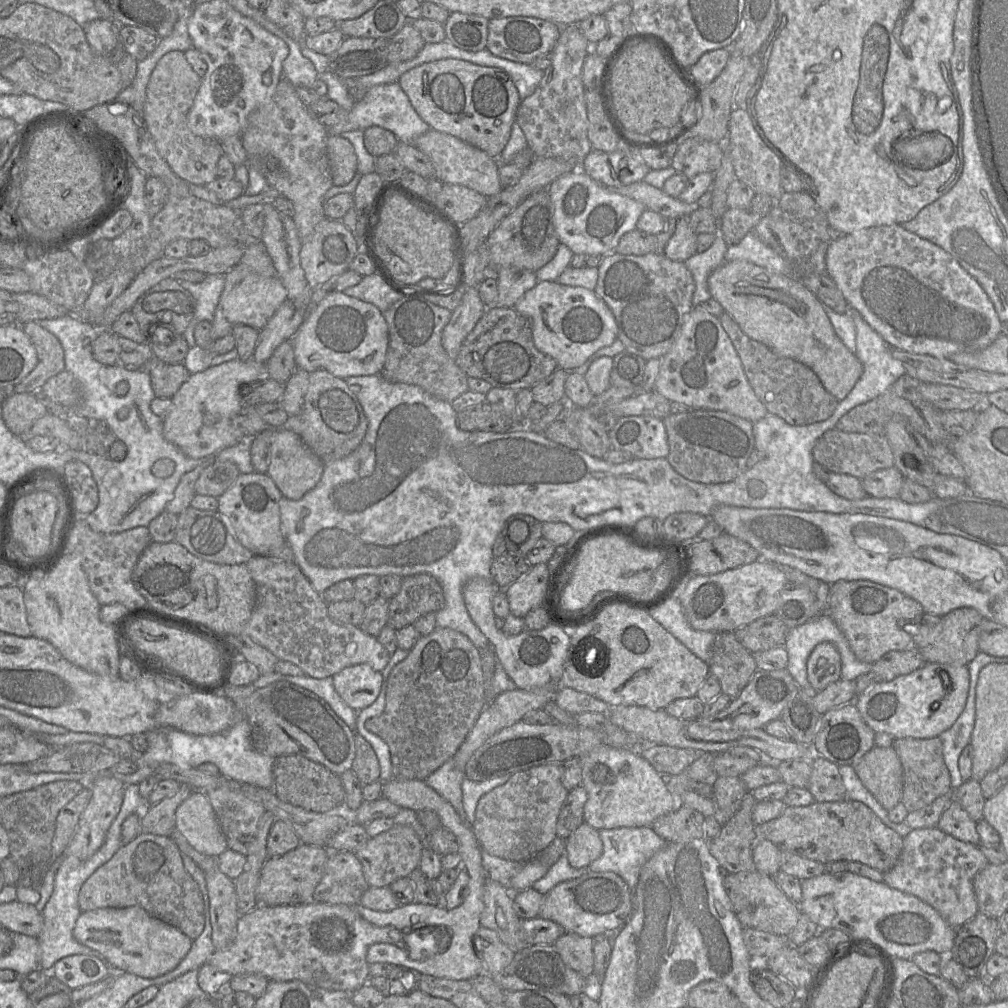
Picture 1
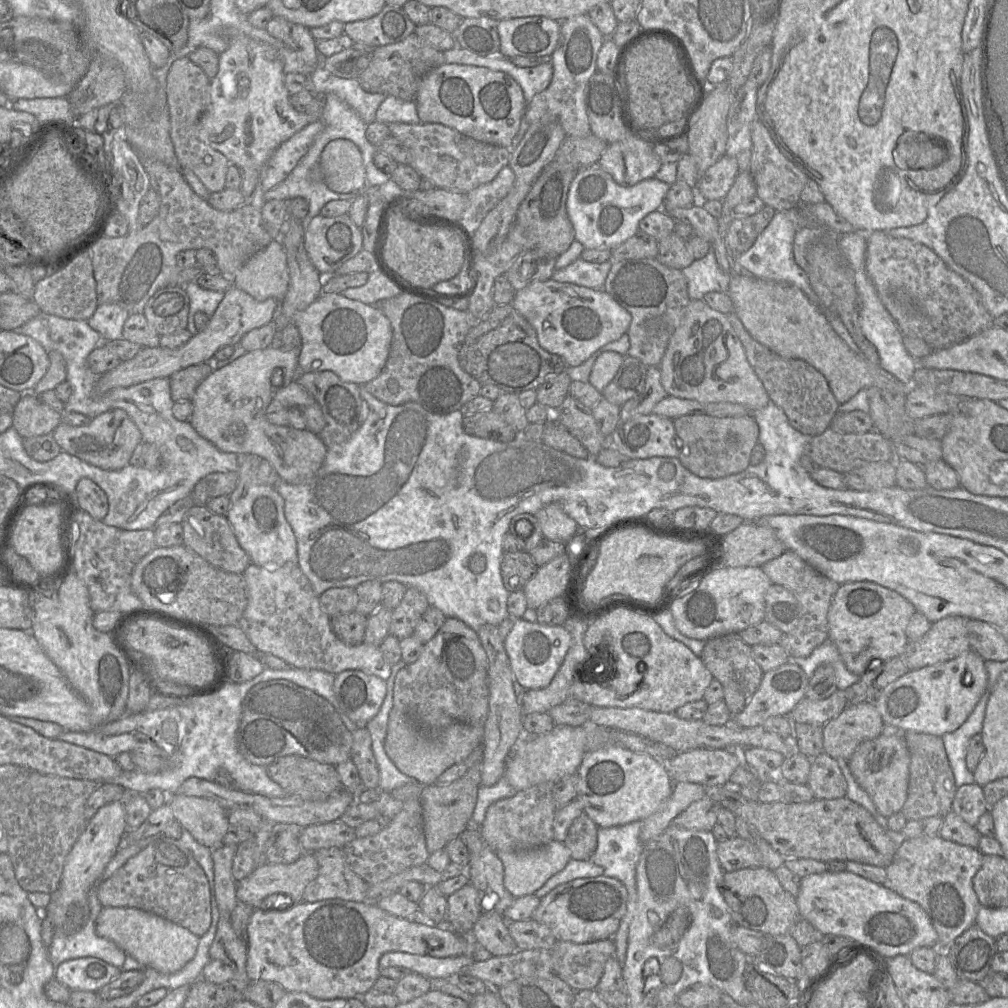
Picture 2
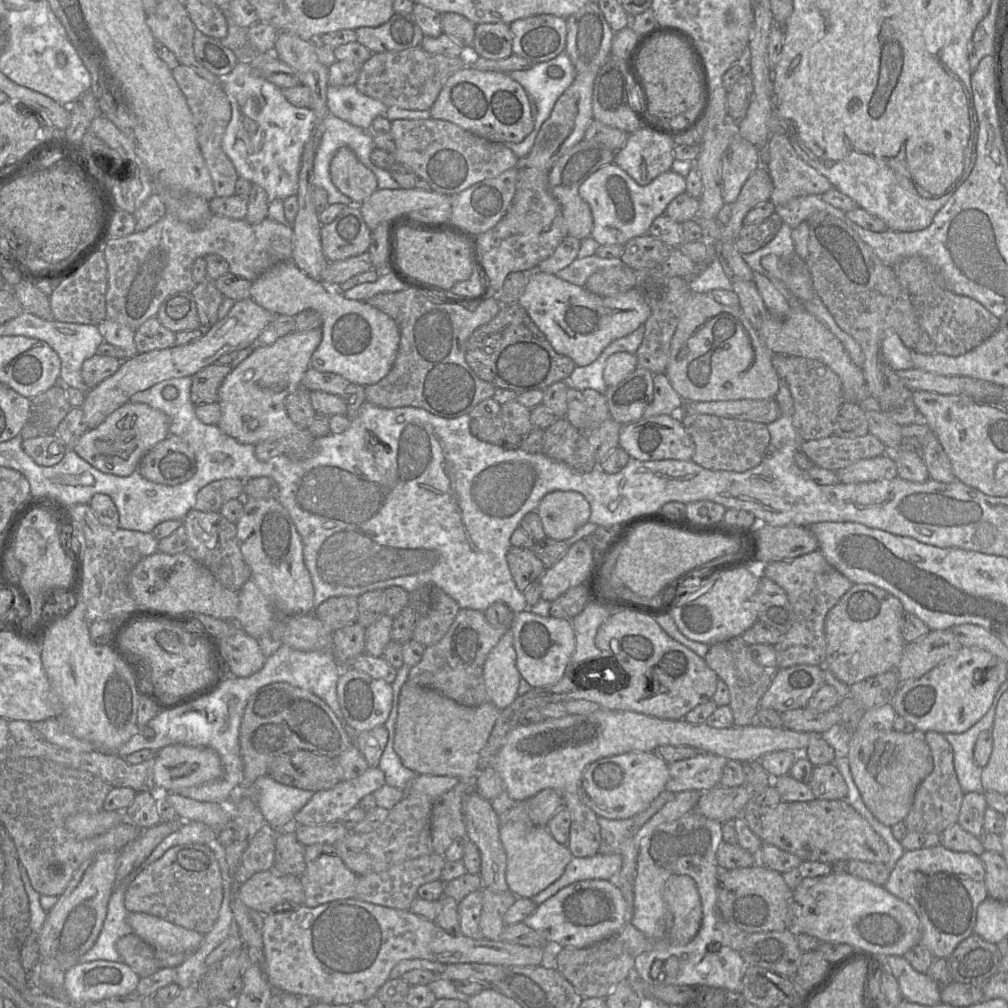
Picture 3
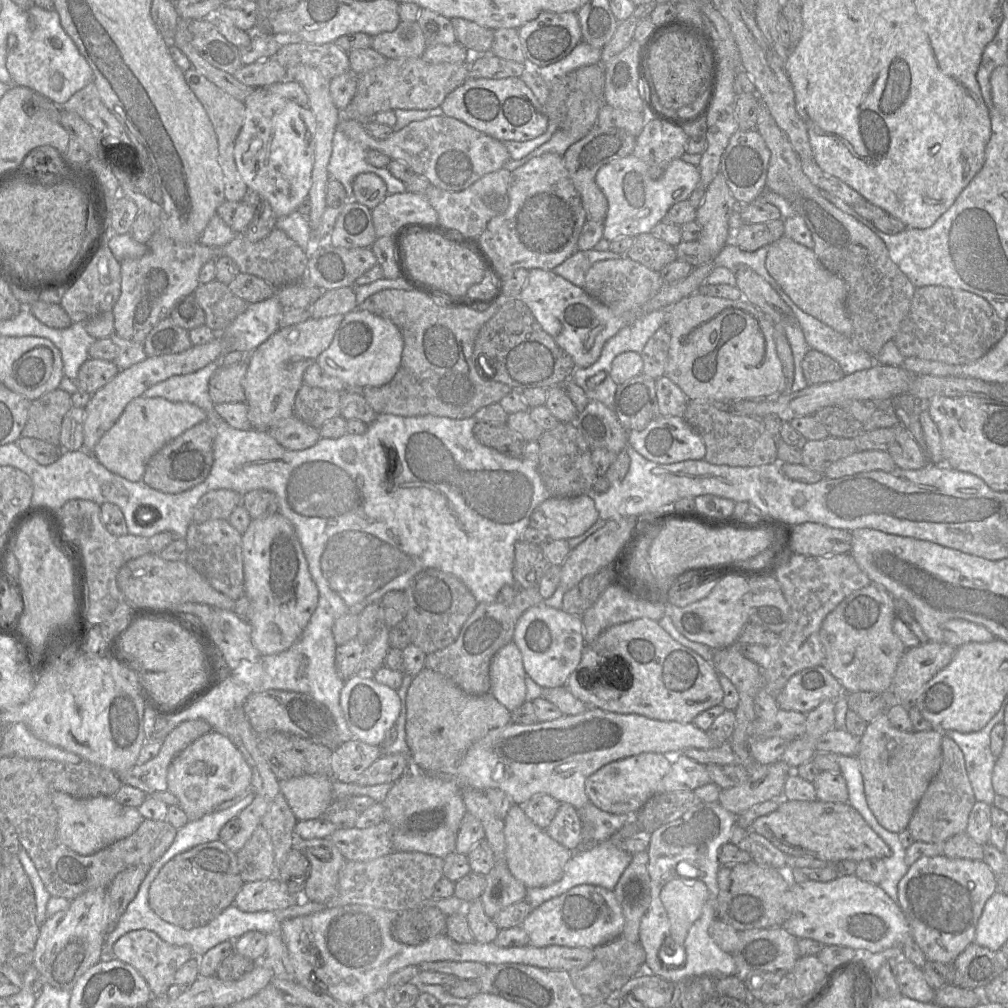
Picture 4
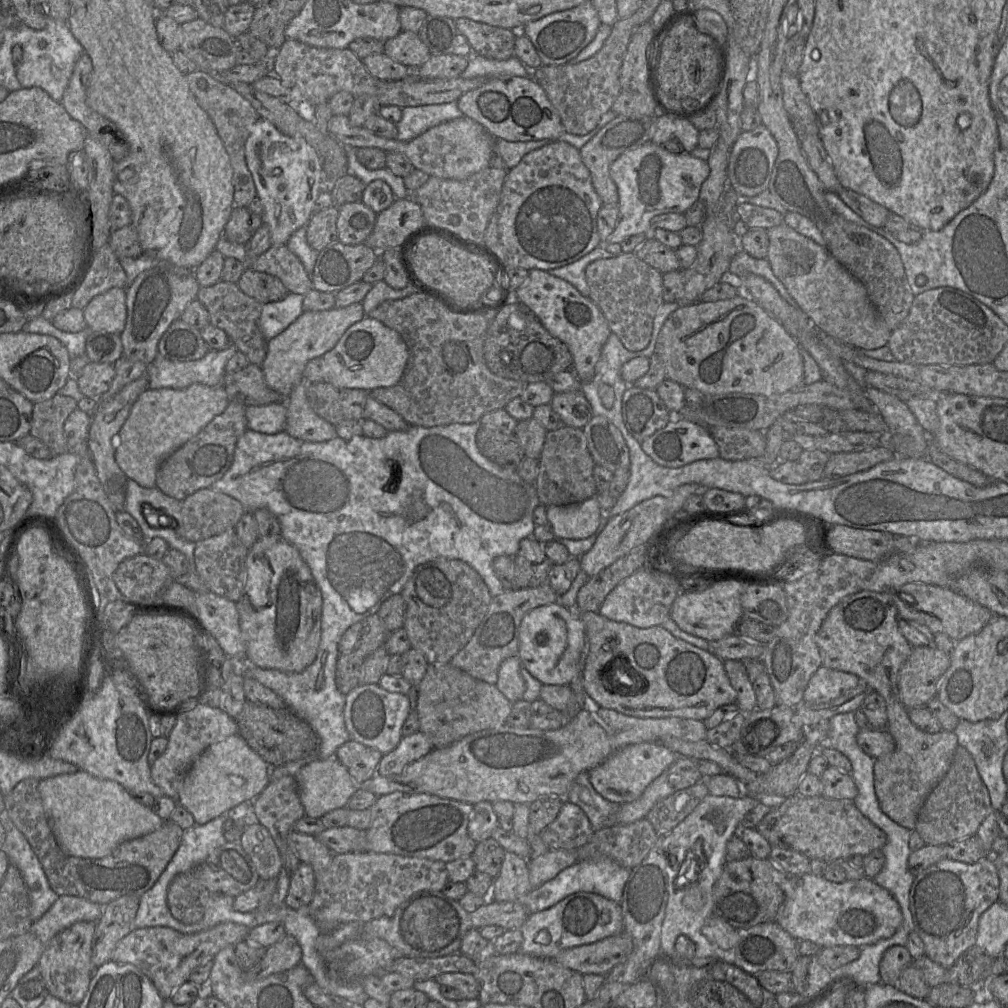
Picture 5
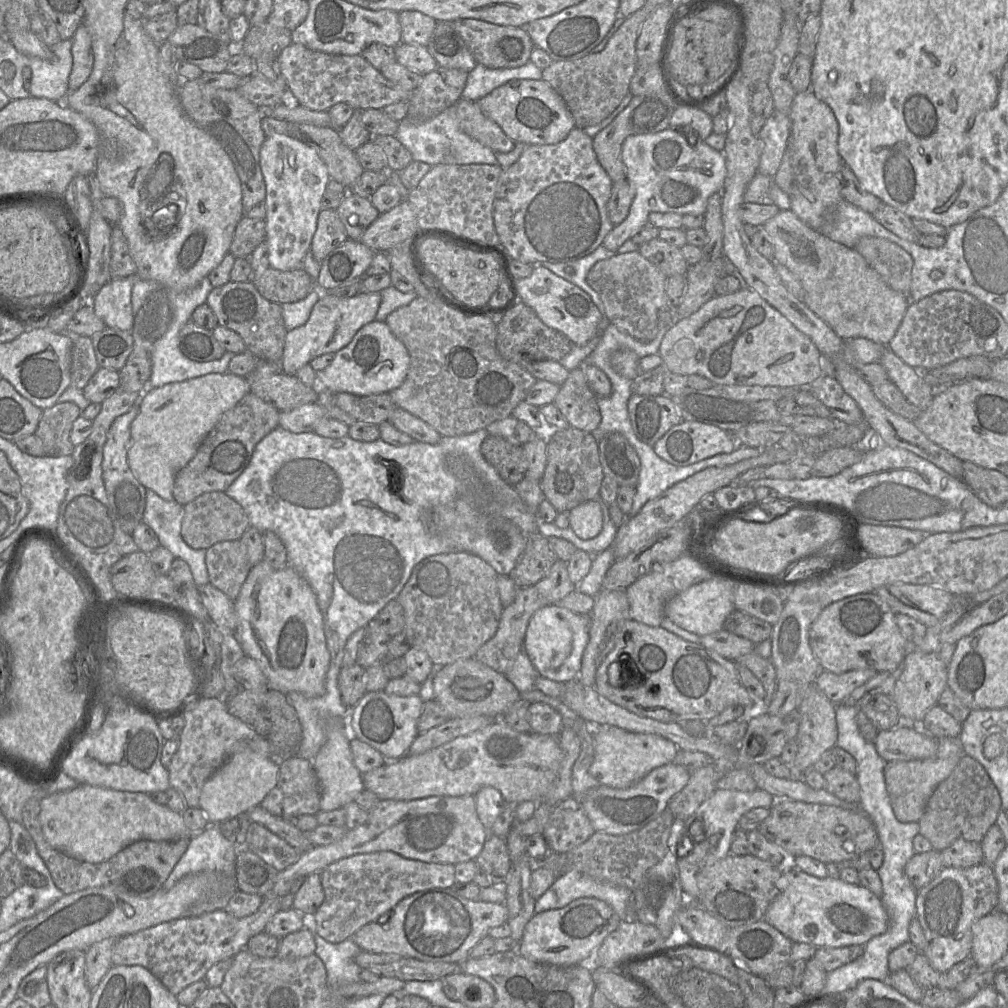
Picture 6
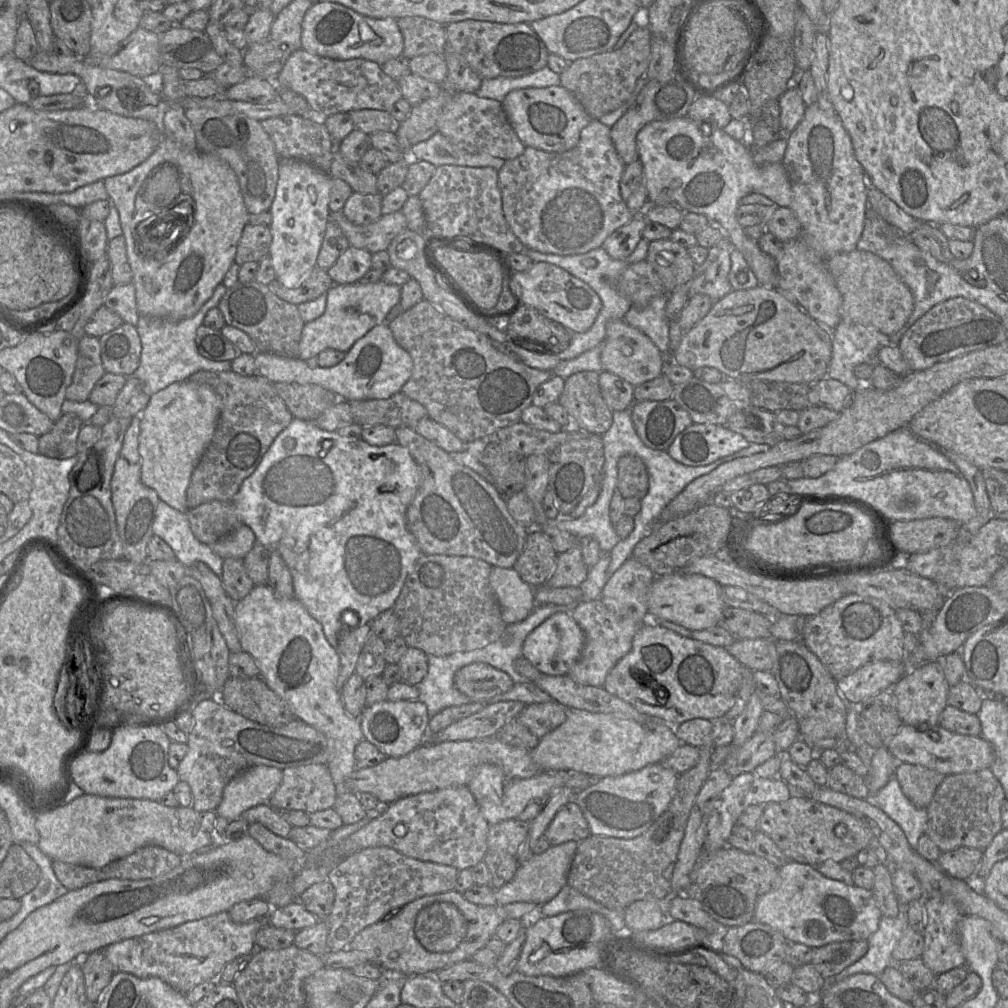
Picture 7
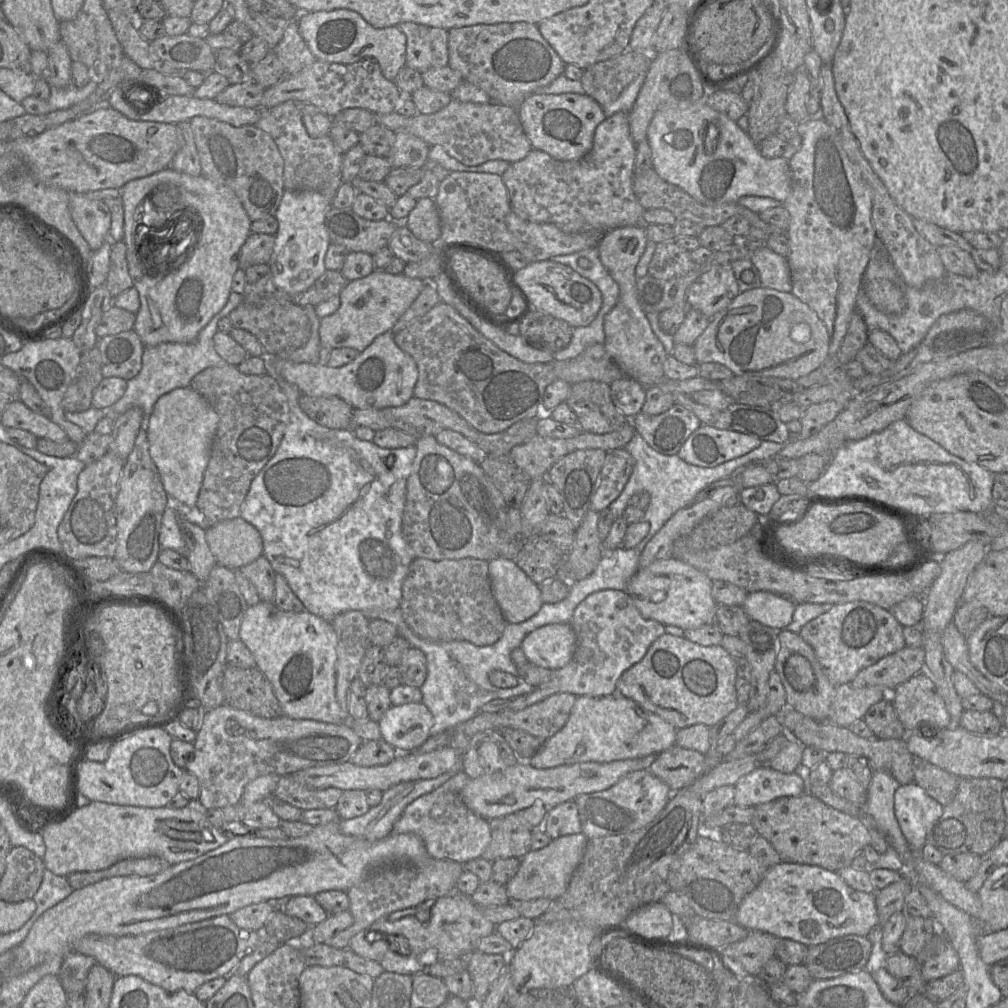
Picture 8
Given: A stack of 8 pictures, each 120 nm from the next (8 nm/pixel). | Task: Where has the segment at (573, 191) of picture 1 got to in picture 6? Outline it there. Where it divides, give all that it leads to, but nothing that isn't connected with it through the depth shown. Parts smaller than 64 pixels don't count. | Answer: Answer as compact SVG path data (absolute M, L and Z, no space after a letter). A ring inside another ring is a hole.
M667 128L657 133L631 135L624 140L621 158L634 198L626 219L605 237L602 245L606 249L616 252L648 223L652 212L704 215L709 197L717 192L722 194L726 177L723 153L701 140L690 145L682 131Z

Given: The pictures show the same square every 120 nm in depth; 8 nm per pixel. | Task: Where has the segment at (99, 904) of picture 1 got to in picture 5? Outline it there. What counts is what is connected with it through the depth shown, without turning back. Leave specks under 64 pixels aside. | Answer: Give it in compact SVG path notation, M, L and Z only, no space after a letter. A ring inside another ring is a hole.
M226 842L215 848L201 864L178 874L172 880L167 892L167 905L176 920L184 924L194 924L202 919L211 895L237 897L259 883L260 878L255 865L240 842Z

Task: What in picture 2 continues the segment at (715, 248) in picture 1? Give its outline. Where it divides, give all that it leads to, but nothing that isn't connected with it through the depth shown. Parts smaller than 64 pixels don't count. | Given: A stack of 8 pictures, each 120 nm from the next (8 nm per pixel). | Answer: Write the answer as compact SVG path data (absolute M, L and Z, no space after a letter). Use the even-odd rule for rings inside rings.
M714 250L701 259L695 259L682 270L688 285L688 295L691 300L703 300L709 292L726 292L730 276L719 266Z

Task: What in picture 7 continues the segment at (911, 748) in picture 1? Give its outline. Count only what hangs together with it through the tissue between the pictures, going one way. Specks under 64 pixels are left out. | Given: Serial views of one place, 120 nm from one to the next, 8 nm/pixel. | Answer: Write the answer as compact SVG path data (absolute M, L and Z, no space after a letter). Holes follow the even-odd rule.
M989 768L947 775L927 806L925 834L942 852L959 847L977 848L983 851L1003 829L1001 806L1004 799L1006 799L1004 789Z

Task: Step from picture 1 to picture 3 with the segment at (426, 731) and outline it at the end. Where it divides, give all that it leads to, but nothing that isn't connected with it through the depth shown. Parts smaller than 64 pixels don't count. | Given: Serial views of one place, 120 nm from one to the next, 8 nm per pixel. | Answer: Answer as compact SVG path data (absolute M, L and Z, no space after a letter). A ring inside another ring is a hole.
M460 609L446 635L439 642L425 647L420 662L410 668L407 680L436 690L464 706L476 707L489 702L484 681L484 664L506 630L507 628L490 625L484 612Z

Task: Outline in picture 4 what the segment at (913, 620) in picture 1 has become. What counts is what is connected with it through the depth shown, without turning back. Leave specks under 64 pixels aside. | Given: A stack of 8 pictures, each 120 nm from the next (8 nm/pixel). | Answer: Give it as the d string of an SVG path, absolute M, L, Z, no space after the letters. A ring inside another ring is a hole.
M871 583L843 599L823 620L819 632L824 649L822 666L841 684L844 694L860 691L888 693L897 665L907 650L893 630L894 597L881 586Z

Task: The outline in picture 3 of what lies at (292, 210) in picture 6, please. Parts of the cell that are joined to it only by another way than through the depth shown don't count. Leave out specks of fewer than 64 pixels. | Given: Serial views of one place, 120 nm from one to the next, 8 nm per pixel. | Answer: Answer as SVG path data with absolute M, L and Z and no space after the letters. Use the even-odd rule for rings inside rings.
M239 60L233 70L221 76L220 80L232 109L231 120L222 139L222 148L232 161L238 176L262 186L269 202L296 195L302 154L315 126L314 112L310 108L292 105L283 95L281 88L254 73L248 60Z

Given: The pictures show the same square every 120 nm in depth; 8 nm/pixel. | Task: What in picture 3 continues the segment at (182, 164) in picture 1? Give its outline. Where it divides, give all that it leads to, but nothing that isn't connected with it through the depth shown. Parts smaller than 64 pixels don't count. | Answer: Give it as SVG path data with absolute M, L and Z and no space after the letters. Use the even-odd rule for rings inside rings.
M184 64L178 65L172 70L172 73L185 95L192 113L197 130L198 145L210 172L216 196L229 197L235 195L235 185L239 176L232 161L222 148L222 139L232 116L231 104L226 93L221 84L208 81Z

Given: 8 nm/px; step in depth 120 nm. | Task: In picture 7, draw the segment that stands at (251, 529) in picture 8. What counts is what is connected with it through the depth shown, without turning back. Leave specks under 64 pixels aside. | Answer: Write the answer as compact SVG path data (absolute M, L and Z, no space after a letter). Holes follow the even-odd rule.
M242 523L209 546L222 559L238 558L243 560L255 542L256 537L251 528Z

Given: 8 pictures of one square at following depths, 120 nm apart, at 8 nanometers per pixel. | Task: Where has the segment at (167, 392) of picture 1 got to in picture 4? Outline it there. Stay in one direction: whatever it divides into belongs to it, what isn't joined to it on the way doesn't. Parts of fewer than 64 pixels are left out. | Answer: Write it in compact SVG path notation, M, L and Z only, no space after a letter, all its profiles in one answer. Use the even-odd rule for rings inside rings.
M247 362L219 367L210 377L208 392L215 404L245 402L244 379Z

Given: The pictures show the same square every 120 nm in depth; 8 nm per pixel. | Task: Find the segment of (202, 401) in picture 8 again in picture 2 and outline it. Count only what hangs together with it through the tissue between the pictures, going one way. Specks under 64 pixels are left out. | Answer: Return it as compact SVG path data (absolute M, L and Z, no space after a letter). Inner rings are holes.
M113 409L91 418L83 426L61 422L51 433L61 450L103 470L120 470L129 465L130 458L142 435L125 410Z

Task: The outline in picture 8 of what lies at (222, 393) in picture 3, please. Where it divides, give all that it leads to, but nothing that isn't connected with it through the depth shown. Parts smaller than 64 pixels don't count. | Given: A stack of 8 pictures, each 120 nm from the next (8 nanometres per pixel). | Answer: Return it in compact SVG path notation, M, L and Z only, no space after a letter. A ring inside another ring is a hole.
M377 269L364 278L348 282L339 294L339 309L332 315L320 319L321 348L354 348L362 352L377 336L391 331L427 282L407 277L403 273L393 275Z

